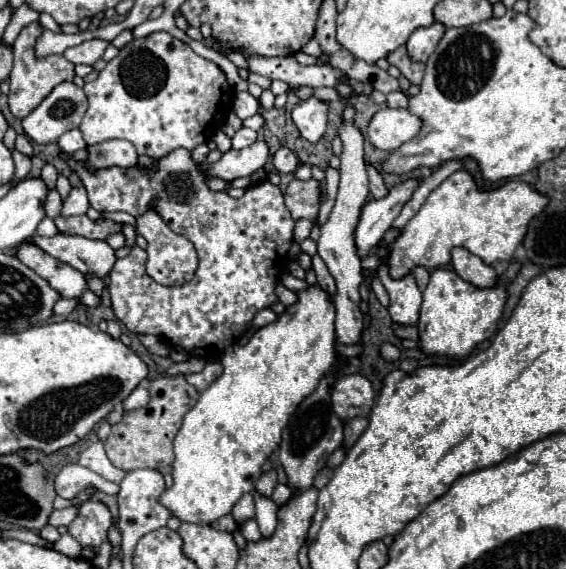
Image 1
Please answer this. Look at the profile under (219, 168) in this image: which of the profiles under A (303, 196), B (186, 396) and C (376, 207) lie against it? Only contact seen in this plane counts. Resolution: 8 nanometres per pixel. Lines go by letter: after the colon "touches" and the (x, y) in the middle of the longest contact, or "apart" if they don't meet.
A: apart
B: apart
C: apart

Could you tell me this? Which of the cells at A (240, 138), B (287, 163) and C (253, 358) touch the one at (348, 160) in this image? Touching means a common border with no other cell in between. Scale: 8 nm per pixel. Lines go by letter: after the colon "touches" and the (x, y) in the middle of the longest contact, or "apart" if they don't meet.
A: apart
B: apart
C: touches (333, 319)

